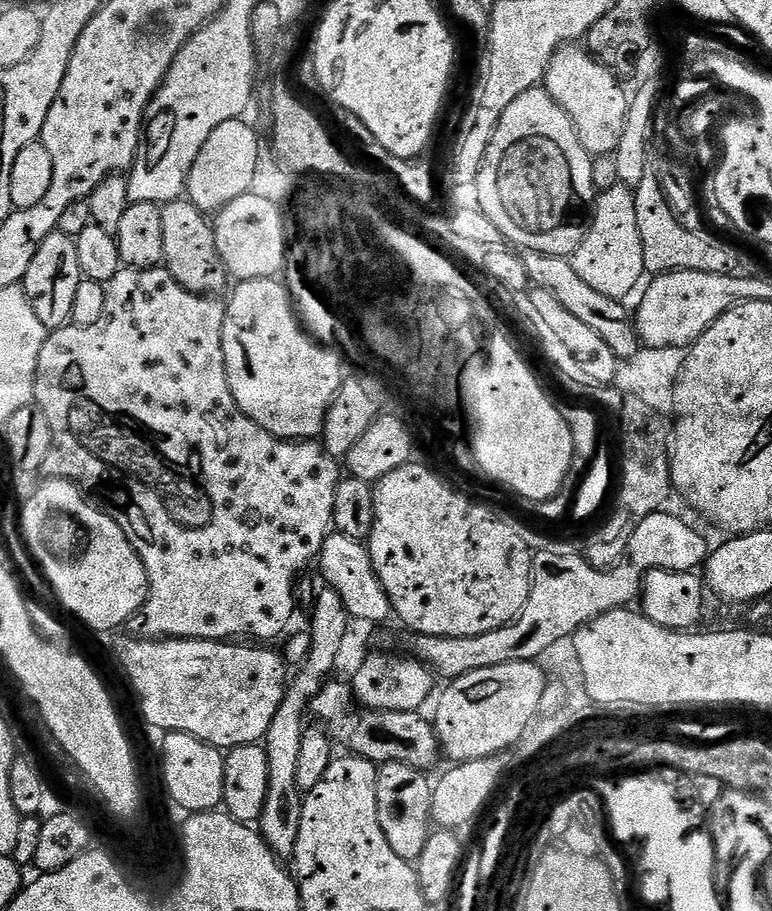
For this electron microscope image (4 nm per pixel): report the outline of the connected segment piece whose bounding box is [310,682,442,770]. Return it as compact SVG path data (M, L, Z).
M325 683L320 691L316 693L316 697L311 704L311 711L320 715L319 723L326 729L329 737L337 745L345 744L349 753L357 756L365 756L367 760L379 766L389 764L389 762L402 762L406 766L412 766L421 770L429 770L436 764L436 759L441 759L440 743L436 741L436 730L431 723L428 724L423 720L420 712L378 712L375 710L348 712L354 708L354 697L352 694L351 683L330 684Z

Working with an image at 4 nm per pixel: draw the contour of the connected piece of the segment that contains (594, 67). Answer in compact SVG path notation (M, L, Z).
M580 46L557 49L548 64L542 84L548 89L550 98L554 98L554 102L558 102L558 106L566 110L578 134L578 142L582 142L589 156L611 157L622 138L629 97L626 92L624 96L623 90L620 89L621 81L616 73L598 63L583 47L576 47Z

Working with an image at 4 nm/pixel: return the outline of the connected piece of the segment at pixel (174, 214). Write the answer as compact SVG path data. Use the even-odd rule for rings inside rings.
M187 198L171 200L160 210L162 220L163 267L186 290L201 294L220 294L230 284L230 276L222 267L222 255L218 243L218 232L209 217L198 210ZM208 220L209 224L208 225ZM229 282L229 284L228 284Z

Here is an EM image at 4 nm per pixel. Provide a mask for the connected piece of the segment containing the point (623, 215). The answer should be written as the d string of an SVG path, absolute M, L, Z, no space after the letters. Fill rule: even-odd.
M616 182L613 185L600 197L595 197L588 232L570 259L574 274L578 274L590 290L598 290L598 294L623 301L624 296L630 295L639 286L640 279L646 276L646 269L642 258L642 238L638 234L636 193L625 184Z

